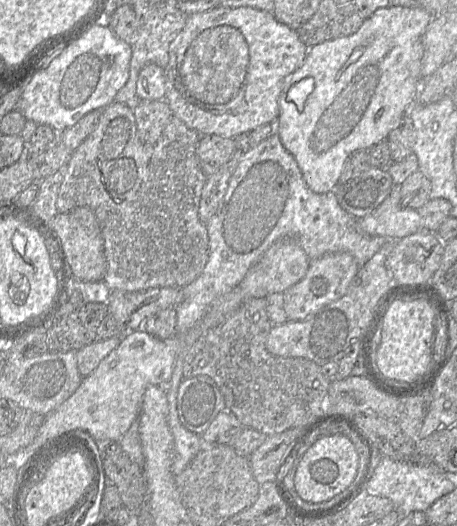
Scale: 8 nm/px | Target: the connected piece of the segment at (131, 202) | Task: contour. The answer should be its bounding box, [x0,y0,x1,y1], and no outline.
[57,101,209,290]

